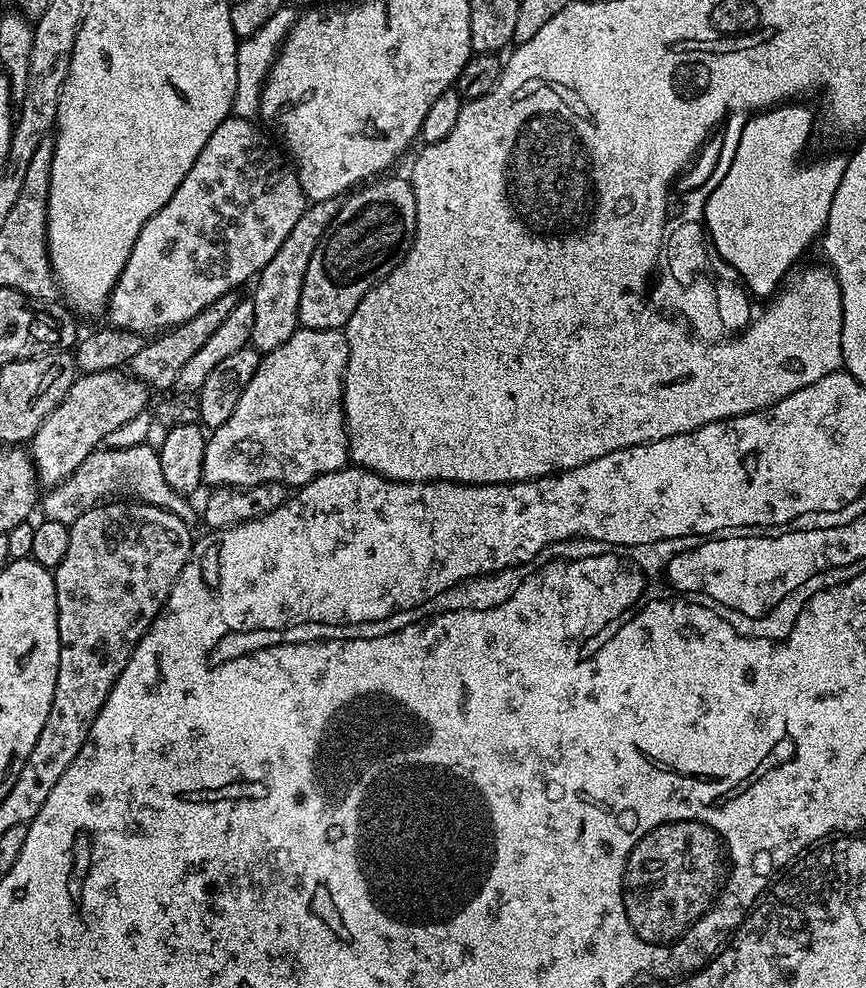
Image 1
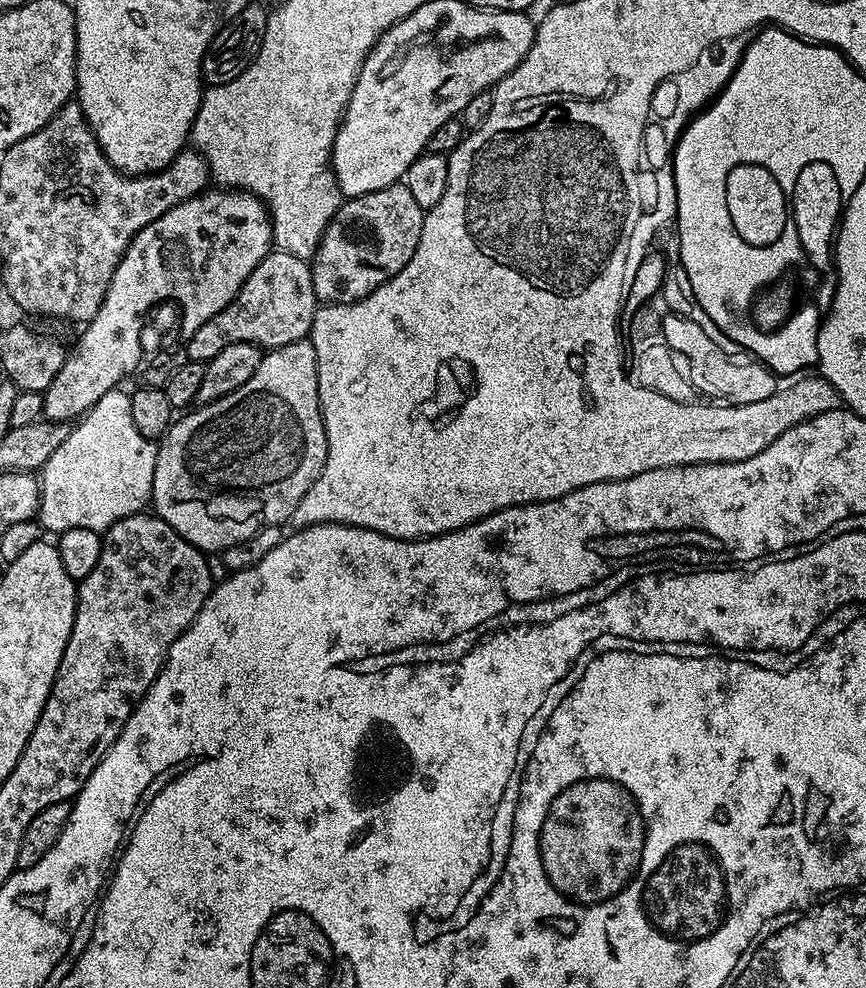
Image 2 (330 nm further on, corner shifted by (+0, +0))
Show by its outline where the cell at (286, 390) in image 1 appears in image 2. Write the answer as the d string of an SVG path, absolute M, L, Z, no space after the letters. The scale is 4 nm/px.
M305 338L298 342L290 342L281 348L265 351L258 362L258 370L254 370L254 375L243 386L238 386L238 390L234 390L214 402L197 407L195 410L197 412L189 411L184 414L189 414L189 416L184 416L181 420L179 417L159 441L150 501L155 515L164 519L183 540L190 542L205 554L223 553L225 548L234 546L238 542L246 542L246 538L250 538L250 534L254 534L266 526L283 525L285 522L291 521L298 502L302 502L302 494L306 494L306 490L310 490L310 486L314 486L318 474L322 474L322 466L326 462L328 453L326 430L318 398L318 358L314 358L314 346L311 339Z

